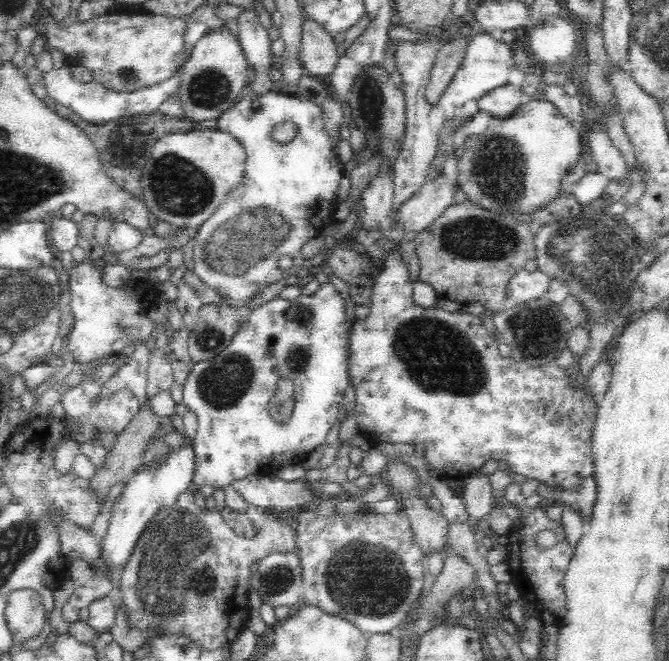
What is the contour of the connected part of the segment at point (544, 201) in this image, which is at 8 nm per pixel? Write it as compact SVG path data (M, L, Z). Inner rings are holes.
M508 84L491 90L477 100L479 109L492 114L493 118L483 133L470 135L464 140L465 151L457 165L459 188L468 195L468 201L487 212L508 217L514 217L514 214L532 216L542 208L552 206L552 202L562 195L564 178L584 154L584 140L574 121L544 99L531 100L522 105L520 98L522 90Z

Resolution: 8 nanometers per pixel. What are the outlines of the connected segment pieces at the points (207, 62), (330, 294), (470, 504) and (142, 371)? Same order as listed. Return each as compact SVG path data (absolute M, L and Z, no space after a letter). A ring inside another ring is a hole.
M224 29L208 33L196 43L180 77L176 94L181 100L184 115L194 122L216 120L225 110L238 102L249 76L248 63L237 37Z
M328 280L328 282L324 282L323 284L320 284L318 286L318 290L314 292L314 294L311 294L311 296L305 296L302 294L299 298L292 298L292 302L288 300L288 298L274 298L272 301L266 302L264 305L261 305L260 307L257 307L249 316L248 319L246 319L246 322L243 322L242 326L239 328L239 331L234 335L234 338L232 342L224 350L220 351L220 354L217 354L212 360L208 359L202 362L199 362L198 364L195 364L192 366L192 370L190 370L190 374L188 374L188 378L186 378L183 385L183 403L186 405L188 410L192 410L194 414L197 416L197 431L196 436L193 438L193 444L194 444L194 453L195 453L195 462L194 462L194 472L192 472L192 478L190 478L190 484L188 484L187 490L196 490L200 487L212 487L215 489L218 488L226 488L227 486L231 486L231 484L234 481L242 480L243 478L246 478L248 475L260 475L260 474L271 474L273 473L277 468L280 468L280 466L290 466L290 464L297 464L303 461L305 457L312 451L314 451L319 445L323 444L324 440L331 438L334 434L336 427L341 420L343 416L343 407L342 407L342 398L344 398L344 392L346 392L346 388L349 384L349 337L348 337L348 325L350 325L349 320L346 318L346 302L344 299L341 298L340 293L336 291L336 287L334 287L334 284ZM280 378L288 378L288 380L292 380L292 399L290 402L292 403L292 413L288 414L288 418L279 418L284 419L284 422L277 422L276 421L276 415L275 418L273 418L272 415L272 400L274 400L274 394L276 394L276 384L278 384L278 380Z
M482 470L475 471L464 478L463 501L468 514L475 519L487 518L491 513L494 502L494 490L490 476Z
M138 345L130 351L129 357L130 361L124 364L113 377L109 378L101 394L105 396L110 390L116 392L116 390L127 388L142 403L146 396L149 396L147 393L147 372L151 351L146 346Z

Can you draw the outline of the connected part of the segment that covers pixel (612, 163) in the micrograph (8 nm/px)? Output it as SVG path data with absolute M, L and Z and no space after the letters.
M599 126L587 134L585 145L589 146L591 160L598 164L598 172L608 181L622 181L627 174L627 163L620 150Z

